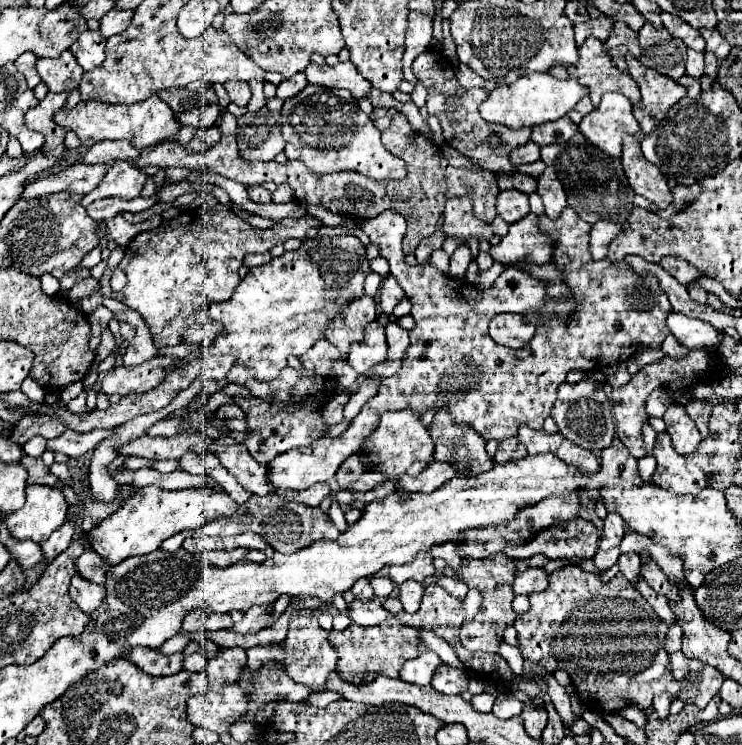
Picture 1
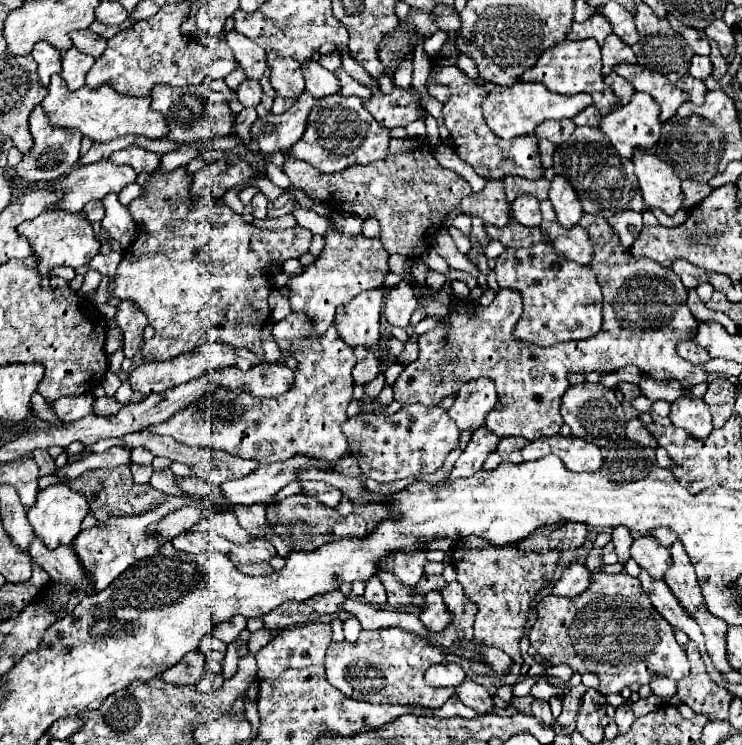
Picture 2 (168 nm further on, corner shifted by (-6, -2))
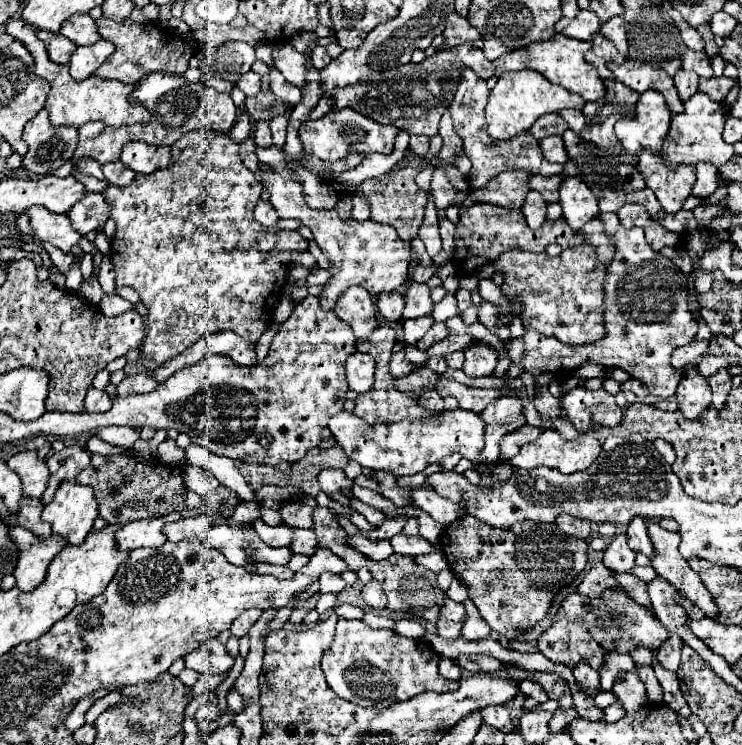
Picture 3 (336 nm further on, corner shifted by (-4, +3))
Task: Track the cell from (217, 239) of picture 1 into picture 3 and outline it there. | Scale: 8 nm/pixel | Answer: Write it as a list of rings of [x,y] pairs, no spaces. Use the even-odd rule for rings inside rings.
[[[201,128],[201,130],[193,130],[189,132],[189,138],[181,136],[173,146],[171,146],[171,166],[165,170],[155,170],[151,174],[135,174],[135,180],[125,186],[125,188],[117,188],[117,186],[109,186],[105,190],[105,198],[113,204],[111,210],[111,218],[117,224],[117,234],[111,240],[111,262],[115,268],[115,284],[117,286],[131,286],[137,290],[141,302],[147,306],[149,310],[149,320],[147,320],[147,336],[143,340],[141,346],[141,362],[147,370],[151,370],[153,366],[159,366],[161,362],[167,362],[169,358],[181,354],[183,350],[187,350],[197,338],[205,336],[205,334],[213,334],[217,330],[233,330],[237,332],[241,338],[247,340],[255,340],[257,336],[263,334],[263,330],[269,326],[267,322],[271,322],[273,318],[273,308],[277,306],[279,298],[283,296],[283,286],[287,284],[287,264],[293,260],[295,254],[305,252],[307,242],[299,236],[299,234],[291,234],[285,230],[265,230],[259,222],[253,220],[251,216],[251,208],[255,208],[255,204],[259,202],[261,196],[261,184],[255,180],[253,172],[247,170],[239,158],[239,144],[231,142],[223,132],[215,132],[209,128]]]

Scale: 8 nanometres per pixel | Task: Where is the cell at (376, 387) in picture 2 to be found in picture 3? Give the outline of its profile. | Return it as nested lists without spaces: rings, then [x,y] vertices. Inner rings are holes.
[[[397,344],[391,352],[391,359],[389,362],[390,372],[395,378],[402,378],[413,372],[411,362],[403,356],[403,344]]]

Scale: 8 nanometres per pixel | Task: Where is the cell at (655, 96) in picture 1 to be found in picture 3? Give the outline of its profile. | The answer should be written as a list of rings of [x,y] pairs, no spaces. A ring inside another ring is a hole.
[[[625,60],[623,64],[613,64],[609,62],[609,70],[613,72],[613,76],[623,82],[625,86],[633,88],[635,92],[645,92],[645,90],[657,90],[665,96],[665,102],[669,106],[669,110],[673,114],[683,110],[683,102],[675,90],[673,78],[669,78],[665,74],[665,70],[655,68],[647,62],[639,62],[639,60]]]

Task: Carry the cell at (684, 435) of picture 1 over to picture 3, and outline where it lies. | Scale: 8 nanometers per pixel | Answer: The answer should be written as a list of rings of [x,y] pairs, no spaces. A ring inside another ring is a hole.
[[[689,368],[689,372],[685,372],[685,378],[681,378],[675,396],[677,396],[679,412],[687,420],[699,420],[703,412],[711,408],[709,384],[695,368]]]

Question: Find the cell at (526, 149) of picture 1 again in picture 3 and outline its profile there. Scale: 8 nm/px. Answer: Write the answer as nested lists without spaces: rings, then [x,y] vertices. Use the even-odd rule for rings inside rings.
[[[547,136],[539,142],[541,150],[543,150],[543,156],[549,160],[549,162],[567,162],[567,154],[565,154],[565,148],[563,148],[563,140],[561,136]]]

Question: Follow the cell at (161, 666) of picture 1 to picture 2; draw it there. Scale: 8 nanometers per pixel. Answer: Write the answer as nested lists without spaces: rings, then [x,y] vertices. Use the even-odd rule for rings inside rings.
[[[191,651],[179,665],[161,673],[161,679],[171,685],[195,685],[207,669],[207,659],[201,651]]]

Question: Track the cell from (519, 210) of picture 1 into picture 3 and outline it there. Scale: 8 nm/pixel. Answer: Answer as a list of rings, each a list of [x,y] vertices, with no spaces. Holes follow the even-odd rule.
[[[529,190],[527,198],[525,198],[525,204],[521,208],[529,228],[537,230],[545,222],[545,208],[547,208],[547,202],[543,200],[543,196],[537,194],[537,190]]]

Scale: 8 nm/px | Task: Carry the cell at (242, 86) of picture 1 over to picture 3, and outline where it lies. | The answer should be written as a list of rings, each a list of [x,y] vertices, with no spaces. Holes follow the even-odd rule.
[[[253,70],[247,72],[247,74],[243,74],[243,76],[239,78],[239,82],[237,82],[237,88],[239,88],[245,96],[251,98],[251,96],[259,94],[259,88],[261,88],[261,76],[255,74]]]

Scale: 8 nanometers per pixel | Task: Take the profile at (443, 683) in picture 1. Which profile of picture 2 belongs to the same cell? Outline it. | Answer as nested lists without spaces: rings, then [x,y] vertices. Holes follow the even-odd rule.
[[[465,679],[459,687],[457,687],[457,697],[463,701],[463,705],[475,709],[479,715],[483,713],[491,713],[495,709],[493,697],[487,693],[485,687],[473,683],[471,679]]]

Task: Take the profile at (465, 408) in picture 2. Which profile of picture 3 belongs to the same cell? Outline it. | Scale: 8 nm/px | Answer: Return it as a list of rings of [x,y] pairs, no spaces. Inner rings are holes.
[[[477,344],[477,346],[469,346],[465,350],[465,364],[463,364],[463,372],[469,378],[481,378],[481,376],[491,376],[493,370],[497,366],[497,354],[493,354],[493,350],[485,344]]]

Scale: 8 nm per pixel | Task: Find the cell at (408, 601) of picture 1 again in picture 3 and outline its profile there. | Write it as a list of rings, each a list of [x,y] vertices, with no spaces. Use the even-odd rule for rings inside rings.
[[[445,598],[445,604],[439,610],[439,618],[437,618],[437,634],[449,640],[459,638],[461,626],[465,620],[465,608],[463,604],[453,602],[451,598]]]

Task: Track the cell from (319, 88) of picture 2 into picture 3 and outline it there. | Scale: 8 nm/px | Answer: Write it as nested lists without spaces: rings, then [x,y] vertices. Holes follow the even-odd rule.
[[[283,42],[273,48],[273,62],[291,84],[299,88],[307,86],[305,74],[311,68],[311,60],[305,52],[297,52],[289,42]]]

